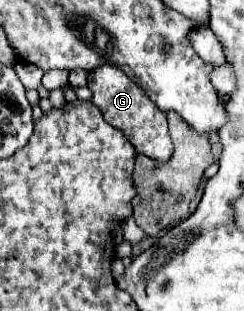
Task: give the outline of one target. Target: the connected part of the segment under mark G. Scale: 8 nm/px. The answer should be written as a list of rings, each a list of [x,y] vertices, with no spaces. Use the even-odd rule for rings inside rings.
[[[97,66],[97,70],[89,72],[87,86],[93,90],[93,104],[101,110],[105,122],[121,130],[137,154],[149,156],[157,162],[169,162],[173,144],[167,130],[167,114],[157,110],[157,106],[153,106],[147,94],[129,76],[117,70],[117,66]]]

